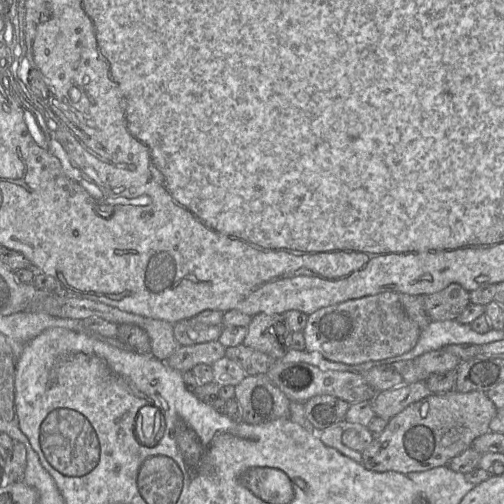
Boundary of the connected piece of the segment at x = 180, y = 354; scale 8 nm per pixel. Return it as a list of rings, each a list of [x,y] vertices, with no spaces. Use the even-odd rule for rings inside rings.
[[[214,340],[189,346],[178,346],[165,363],[183,373],[191,370],[197,364],[214,364],[225,356],[226,347],[220,341]]]

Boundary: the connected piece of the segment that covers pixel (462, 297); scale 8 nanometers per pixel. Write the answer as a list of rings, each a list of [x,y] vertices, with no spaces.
[[[458,283],[424,296],[424,307],[432,321],[456,319],[470,304],[470,292]]]

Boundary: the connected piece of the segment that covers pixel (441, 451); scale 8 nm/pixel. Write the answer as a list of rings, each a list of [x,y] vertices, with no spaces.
[[[451,391],[429,395],[389,420],[384,432],[362,452],[362,464],[370,471],[395,471],[406,475],[446,466],[469,449],[476,438],[490,431],[490,423],[497,412],[485,392]]]

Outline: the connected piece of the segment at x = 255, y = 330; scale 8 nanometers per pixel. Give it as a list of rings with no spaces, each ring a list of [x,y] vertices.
[[[260,313],[252,317],[247,326],[243,344],[263,352],[275,359],[281,359],[290,349],[293,331],[281,315]]]

